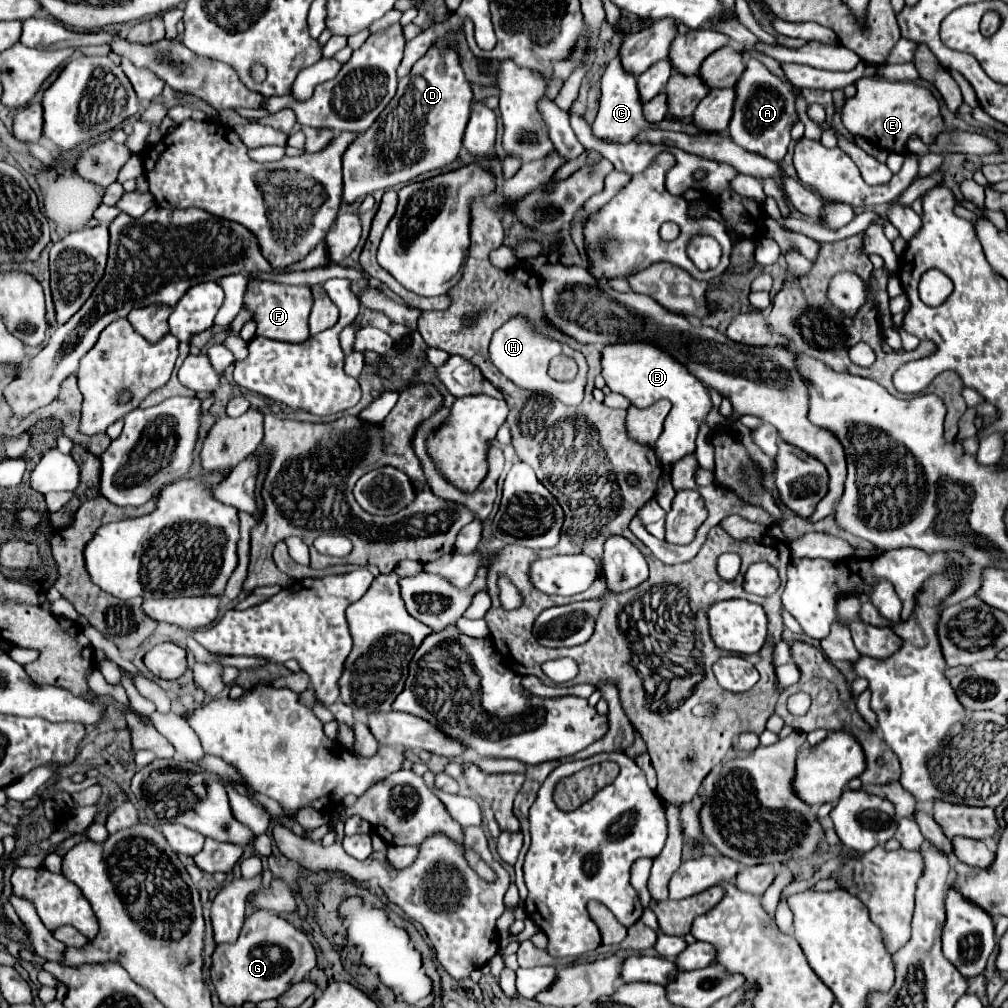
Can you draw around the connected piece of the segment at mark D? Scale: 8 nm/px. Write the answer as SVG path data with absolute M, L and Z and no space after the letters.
M446 42L434 44L426 56L422 56L412 72L398 82L398 92L390 100L390 104L382 110L378 120L358 138L350 144L350 148L344 154L344 194L342 204L354 204L358 198L372 194L376 190L388 190L398 184L406 184L414 180L416 176L430 172L434 168L442 168L450 164L462 146L462 136L466 130L466 122L470 116L470 102L472 102L472 90L468 80L464 78L458 54L448 48Z

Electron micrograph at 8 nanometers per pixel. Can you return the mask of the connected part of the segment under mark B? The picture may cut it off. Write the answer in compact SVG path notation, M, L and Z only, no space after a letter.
M624 342L604 346L602 376L612 392L624 394L636 408L648 408L660 398L672 402L672 410L666 416L664 430L654 446L656 456L662 464L674 464L676 460L694 452L698 426L708 424L706 418L712 410L712 400L706 386L702 386L702 382L698 382L698 378L694 378L682 364L674 362L670 354L666 354L660 346L654 346L654 342Z

